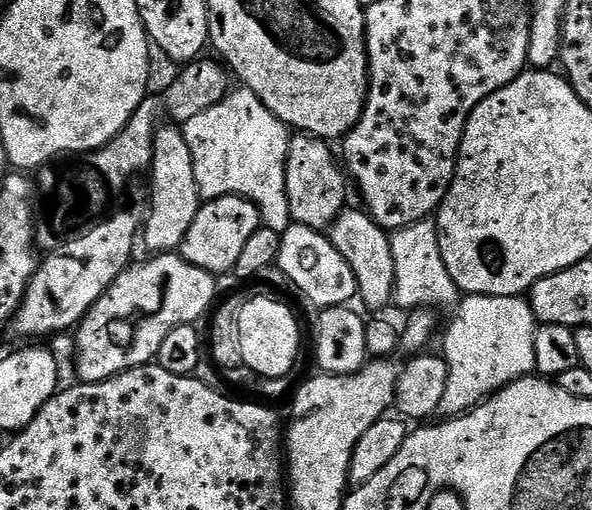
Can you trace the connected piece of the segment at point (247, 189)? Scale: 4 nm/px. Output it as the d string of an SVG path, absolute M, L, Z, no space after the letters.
M248 87L234 88L217 105L195 114L190 121L184 122L183 132L187 139L187 147L191 147L191 159L195 163L195 183L199 187L201 198L213 201L217 197L244 197L245 200L257 204L264 228L280 234L289 230L293 216L287 203L285 168L291 133Z

